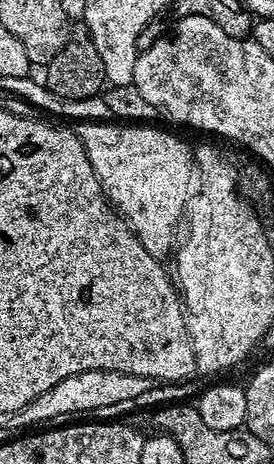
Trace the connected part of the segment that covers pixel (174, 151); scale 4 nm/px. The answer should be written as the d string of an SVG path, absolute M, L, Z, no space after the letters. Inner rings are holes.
M81 121L75 127L74 133L80 137L80 143L86 148L86 156L90 160L90 164L94 168L96 178L100 182L101 188L104 189L104 196L112 203L113 207L118 211L121 218L127 222L128 227L136 233L136 238L142 244L142 248L146 248L146 252L150 252L150 256L164 260L173 253L174 238L172 242L172 233L176 230L176 225L180 222L180 217L185 217L186 207L190 195L194 190L194 150L190 145L187 146L182 139L176 134L171 134L168 130L159 130L156 124L113 124L111 121Z

